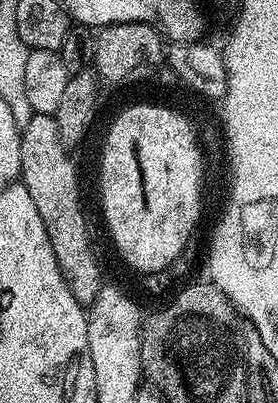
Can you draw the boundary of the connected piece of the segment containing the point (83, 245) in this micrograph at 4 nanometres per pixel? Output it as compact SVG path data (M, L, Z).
M33 114L31 121L21 127L21 178L51 241L55 261L63 273L67 289L83 305L92 305L103 286L101 267L89 240L89 223L81 208L81 183L77 180L77 167L73 164L70 148L65 146L59 133L56 118L51 115Z

